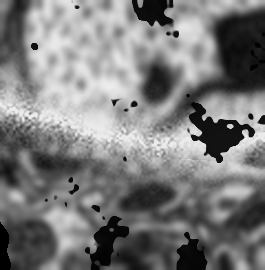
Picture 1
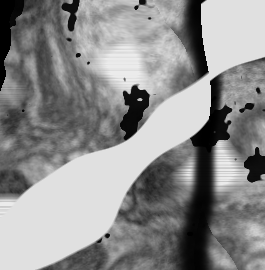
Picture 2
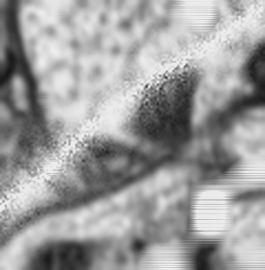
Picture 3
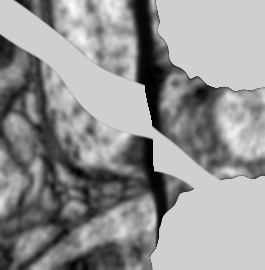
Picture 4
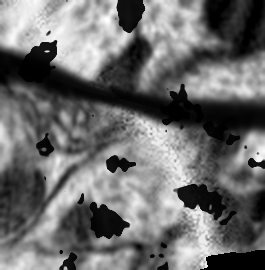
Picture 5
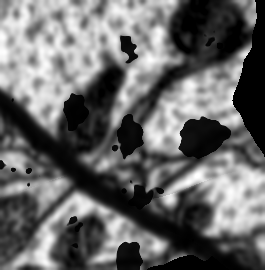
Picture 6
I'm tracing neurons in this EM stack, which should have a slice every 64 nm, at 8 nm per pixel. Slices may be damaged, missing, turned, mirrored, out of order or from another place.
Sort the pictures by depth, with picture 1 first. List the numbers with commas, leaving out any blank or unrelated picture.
1, 2, 5, 6, 3, 4

